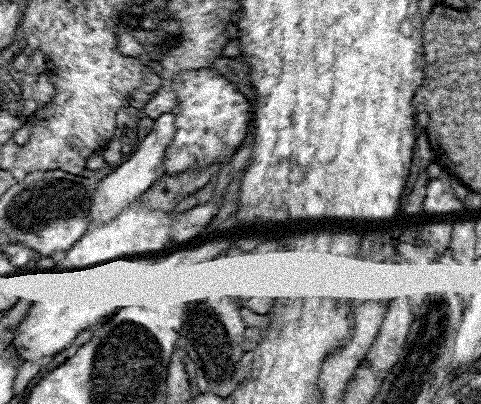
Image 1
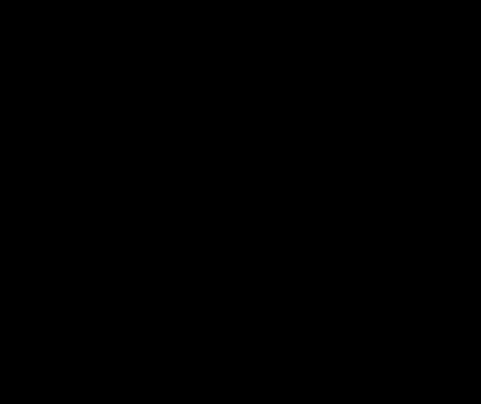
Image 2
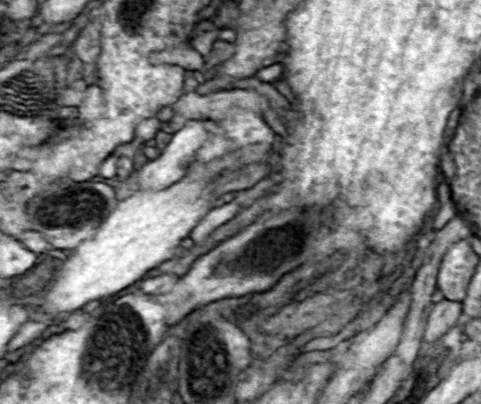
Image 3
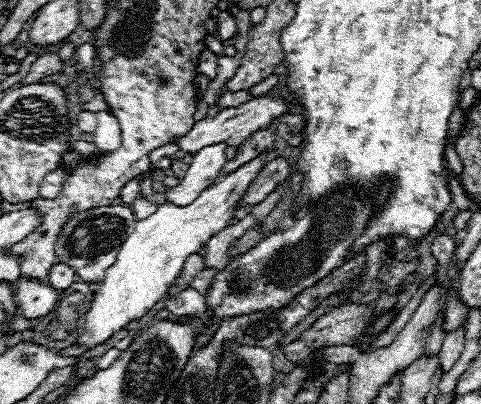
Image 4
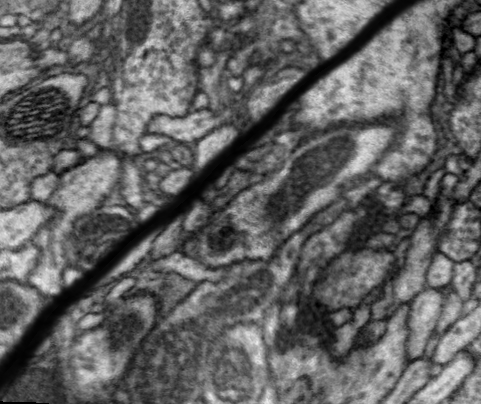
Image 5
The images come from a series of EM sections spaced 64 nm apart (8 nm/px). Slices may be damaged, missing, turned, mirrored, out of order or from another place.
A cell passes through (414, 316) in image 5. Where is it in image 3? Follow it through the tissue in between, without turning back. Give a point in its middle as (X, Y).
(388, 378)

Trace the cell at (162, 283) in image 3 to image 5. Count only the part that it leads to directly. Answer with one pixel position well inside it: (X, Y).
(192, 270)

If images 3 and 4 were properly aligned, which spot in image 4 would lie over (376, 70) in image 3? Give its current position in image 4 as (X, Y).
(371, 76)

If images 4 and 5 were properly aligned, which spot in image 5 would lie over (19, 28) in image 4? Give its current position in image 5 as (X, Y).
(51, 20)

